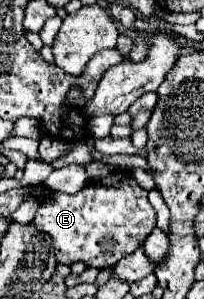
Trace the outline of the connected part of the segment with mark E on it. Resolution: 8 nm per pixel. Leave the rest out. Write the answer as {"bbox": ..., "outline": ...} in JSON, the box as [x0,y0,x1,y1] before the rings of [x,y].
{"bbox":[32,172,156,270],"outline":[[[112,172],[106,178],[98,178],[88,182],[80,192],[76,194],[56,194],[50,202],[42,204],[32,220],[38,230],[46,232],[52,236],[54,242],[54,256],[60,264],[74,264],[74,262],[84,262],[86,266],[94,266],[98,270],[102,268],[112,268],[120,258],[126,254],[132,254],[152,232],[156,226],[156,210],[148,202],[148,190],[140,188],[136,180],[130,174],[122,172]]]}

